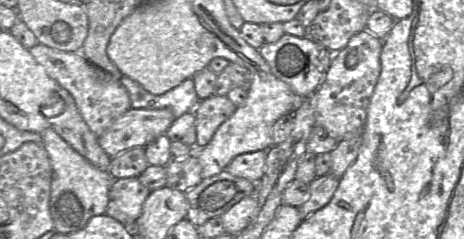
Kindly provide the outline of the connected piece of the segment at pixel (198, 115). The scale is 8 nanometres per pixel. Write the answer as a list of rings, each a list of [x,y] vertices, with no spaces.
[[[212,95],[200,100],[193,110],[196,127],[195,148],[205,147],[218,127],[233,115],[236,108],[227,95]]]

